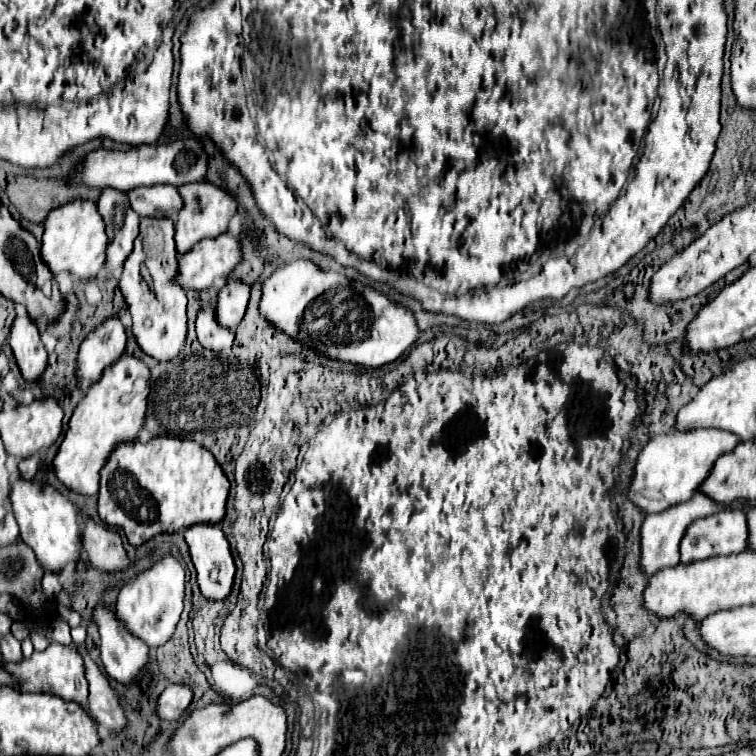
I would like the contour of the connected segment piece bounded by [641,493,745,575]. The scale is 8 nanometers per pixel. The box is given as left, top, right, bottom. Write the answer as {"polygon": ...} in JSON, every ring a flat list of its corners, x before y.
{"polygon":[[693,495,693,499,685,501,685,503,677,503,673,507,669,507,669,511,661,511,657,515,647,515,643,525,641,525,641,567,647,575,657,573,659,569,665,567,673,567,679,563,679,543,681,543,681,535,685,533,685,527,689,527,689,523,693,523,693,519,701,519,713,511,739,511,741,507,745,507,745,503,737,505,737,507,717,507,717,503,709,503,709,499,705,499,705,495]]}

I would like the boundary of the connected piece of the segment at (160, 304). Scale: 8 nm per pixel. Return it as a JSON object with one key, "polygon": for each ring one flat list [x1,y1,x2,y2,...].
{"polygon":[[141,219,139,241,123,263,119,289,131,313,131,333,145,355,165,363,175,359,185,345,187,335,187,297,185,291,171,279,177,273,175,227,169,219]]}

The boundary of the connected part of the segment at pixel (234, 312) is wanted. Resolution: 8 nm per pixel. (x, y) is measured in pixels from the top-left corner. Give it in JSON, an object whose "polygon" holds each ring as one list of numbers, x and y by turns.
{"polygon":[[227,281,227,285,219,291,217,297,217,321,223,327,235,329,247,309,249,303,249,285,243,281]]}

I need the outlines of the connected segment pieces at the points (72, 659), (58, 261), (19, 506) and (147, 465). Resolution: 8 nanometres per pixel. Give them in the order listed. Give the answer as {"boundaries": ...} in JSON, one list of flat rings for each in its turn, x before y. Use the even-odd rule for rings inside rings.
{"boundaries":[[[51,643,45,651,35,651,29,659,23,659,21,663,5,663,5,669,9,669,9,673,23,679,21,691,49,691,67,701,75,701,87,707,89,685,85,679,85,663,83,663,83,655,77,651,75,645,65,647,59,643]],[[75,199,53,209,45,219,45,233,41,243,41,257,51,269,51,273,69,271,83,281,93,279,105,265,105,251,109,245,105,221,97,211,97,203,87,199]],[[17,477,11,483,9,501,21,531,21,539,35,551,43,569,61,571,67,563,79,563,83,523,77,507,67,497,63,497,55,487,35,485,33,481]],[[155,437,149,443,121,443,101,471,101,489,97,497,97,511,105,525,125,533,131,545,141,545,159,533,173,533,195,523,221,523,227,513,227,497,231,483,215,457,193,441,173,437]]]}

